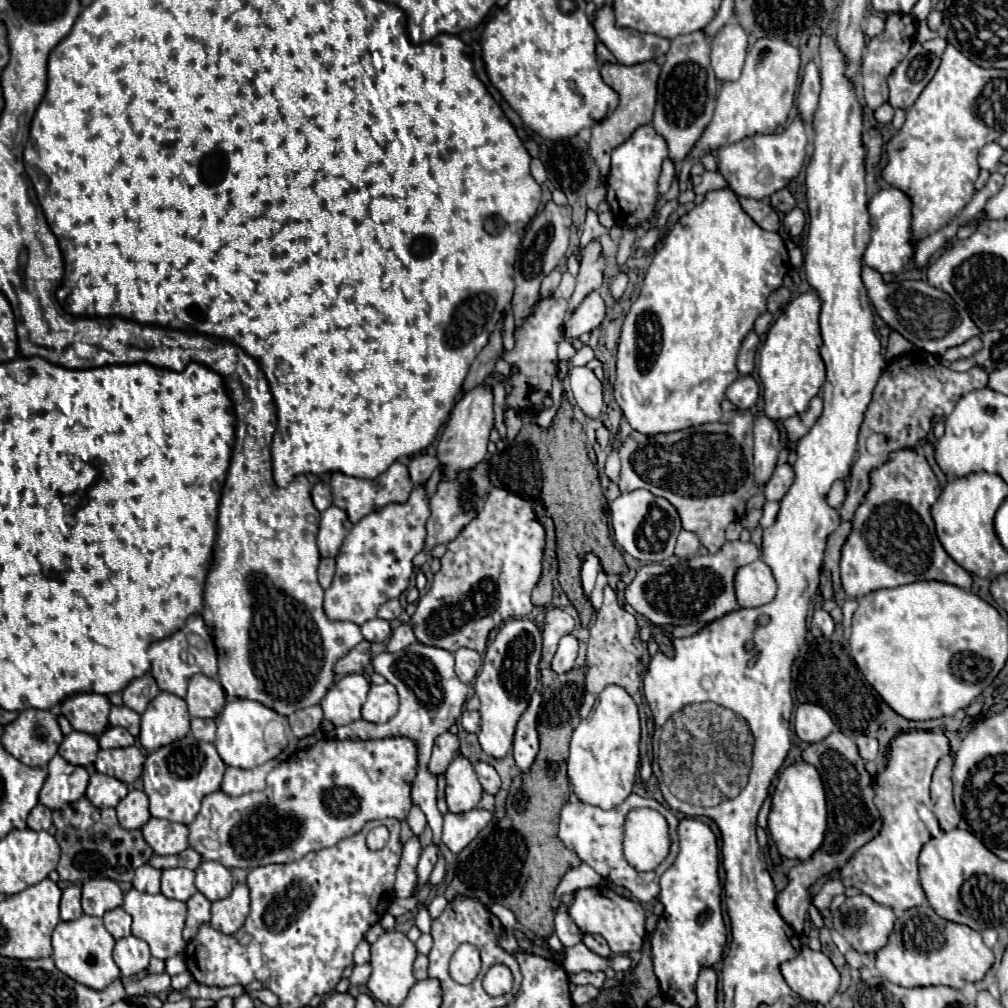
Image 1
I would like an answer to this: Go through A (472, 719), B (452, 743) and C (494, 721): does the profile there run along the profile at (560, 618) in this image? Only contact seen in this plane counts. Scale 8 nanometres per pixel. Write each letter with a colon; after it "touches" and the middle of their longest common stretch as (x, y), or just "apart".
A: apart
B: apart
C: touches (542, 647)

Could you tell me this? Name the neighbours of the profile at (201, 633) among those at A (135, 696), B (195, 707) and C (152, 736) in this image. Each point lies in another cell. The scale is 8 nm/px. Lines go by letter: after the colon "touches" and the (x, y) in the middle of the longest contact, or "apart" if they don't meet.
A: touches (153, 677)
B: touches (196, 674)
C: touches (172, 694)

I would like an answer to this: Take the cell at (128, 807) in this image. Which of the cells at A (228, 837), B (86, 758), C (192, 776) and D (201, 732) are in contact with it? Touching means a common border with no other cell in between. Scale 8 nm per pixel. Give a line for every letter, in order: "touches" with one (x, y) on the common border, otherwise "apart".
A: apart
B: apart
C: touches (148, 802)
D: apart

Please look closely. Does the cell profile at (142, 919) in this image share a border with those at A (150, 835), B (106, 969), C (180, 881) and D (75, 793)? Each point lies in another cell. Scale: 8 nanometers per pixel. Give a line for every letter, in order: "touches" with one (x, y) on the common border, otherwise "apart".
A: apart
B: apart
C: touches (171, 898)
D: apart

